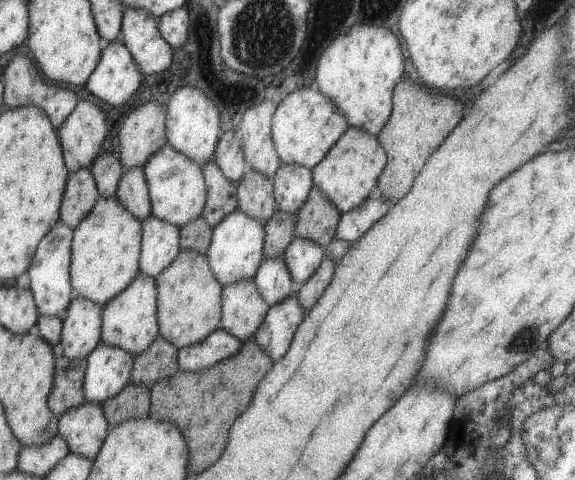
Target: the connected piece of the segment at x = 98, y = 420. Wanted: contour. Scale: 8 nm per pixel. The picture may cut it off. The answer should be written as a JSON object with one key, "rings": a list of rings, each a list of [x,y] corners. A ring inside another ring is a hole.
{"rings":[[[86,401],[66,410],[57,420],[59,434],[66,440],[70,452],[94,461],[111,428],[102,404]]]}

